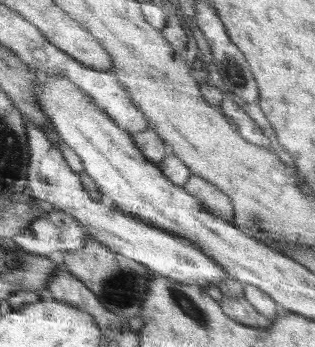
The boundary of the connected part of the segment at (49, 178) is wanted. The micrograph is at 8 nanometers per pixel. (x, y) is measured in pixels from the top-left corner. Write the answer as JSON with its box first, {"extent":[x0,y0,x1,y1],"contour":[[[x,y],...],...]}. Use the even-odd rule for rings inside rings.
{"extent":[26,119,229,285],"contour":[[[26,119],[30,136],[30,146],[33,147],[33,158],[30,163],[29,185],[34,196],[54,204],[60,211],[72,214],[82,224],[88,226],[88,233],[101,239],[109,248],[119,254],[139,261],[150,267],[156,274],[162,274],[185,284],[217,285],[229,277],[224,272],[222,264],[210,258],[202,248],[194,246],[190,240],[174,235],[160,227],[146,223],[138,217],[126,214],[106,200],[92,198],[84,189],[82,179],[68,165],[64,153],[55,144],[55,140],[36,123]]]}

